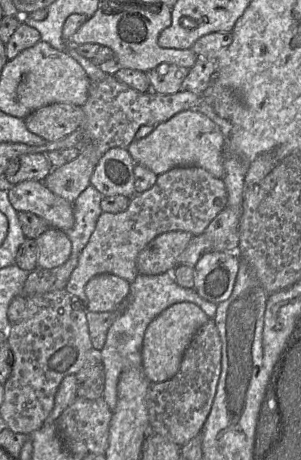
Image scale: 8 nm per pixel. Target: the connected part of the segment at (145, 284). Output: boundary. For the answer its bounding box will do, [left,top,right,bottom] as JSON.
[100,272,217,409]

